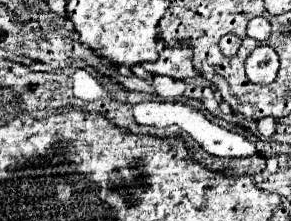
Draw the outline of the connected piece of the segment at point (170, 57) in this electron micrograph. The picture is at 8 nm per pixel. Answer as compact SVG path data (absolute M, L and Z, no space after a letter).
M176 46L176 48L164 48L164 52L160 54L158 62L144 62L142 64L144 70L148 70L150 74L158 74L158 76L170 76L174 80L186 80L196 76L198 72L192 66L192 50L186 46Z

